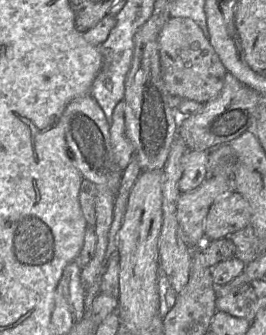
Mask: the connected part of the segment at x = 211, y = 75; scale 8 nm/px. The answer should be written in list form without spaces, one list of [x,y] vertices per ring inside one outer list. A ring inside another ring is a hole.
[[[170,17],[159,34],[158,45],[161,75],[169,94],[202,104],[219,95],[228,71],[195,21]]]

